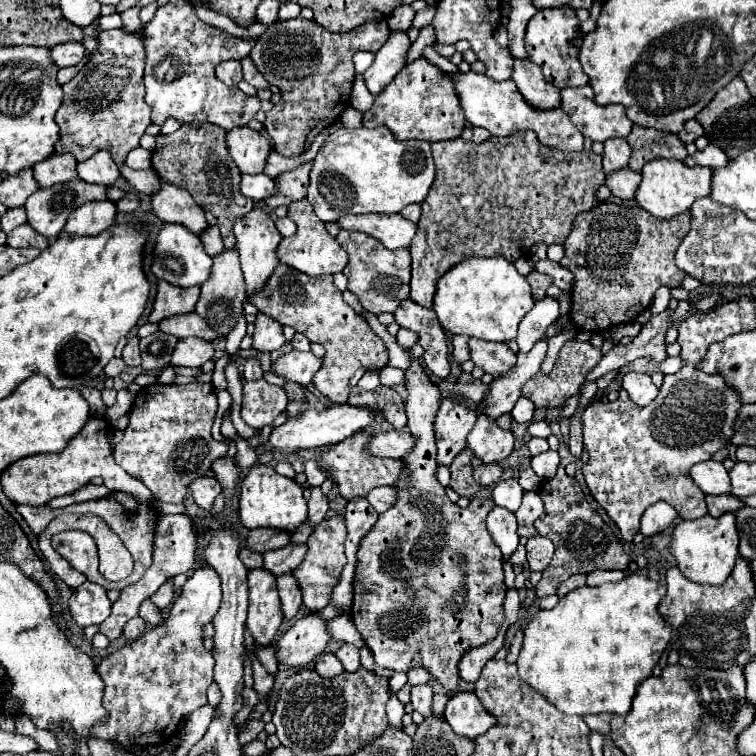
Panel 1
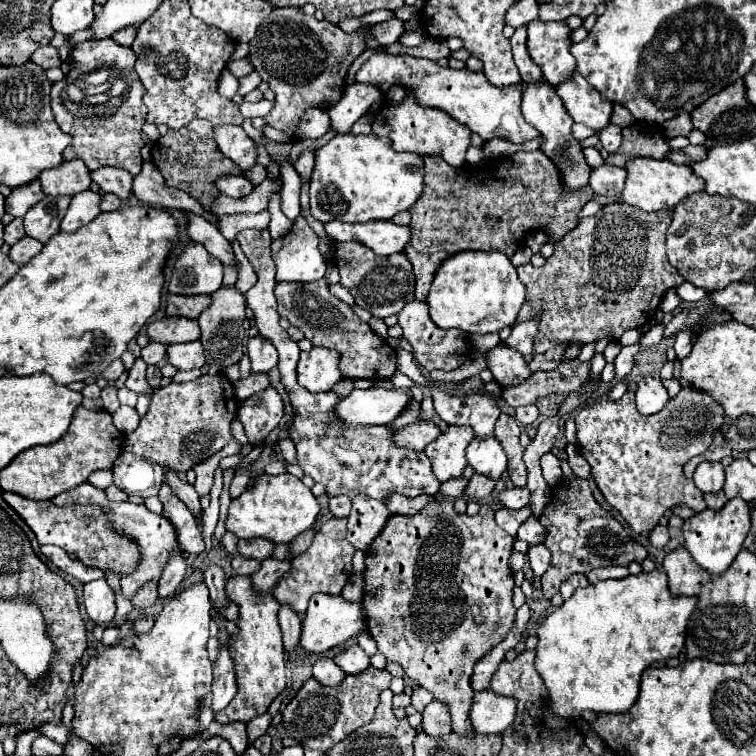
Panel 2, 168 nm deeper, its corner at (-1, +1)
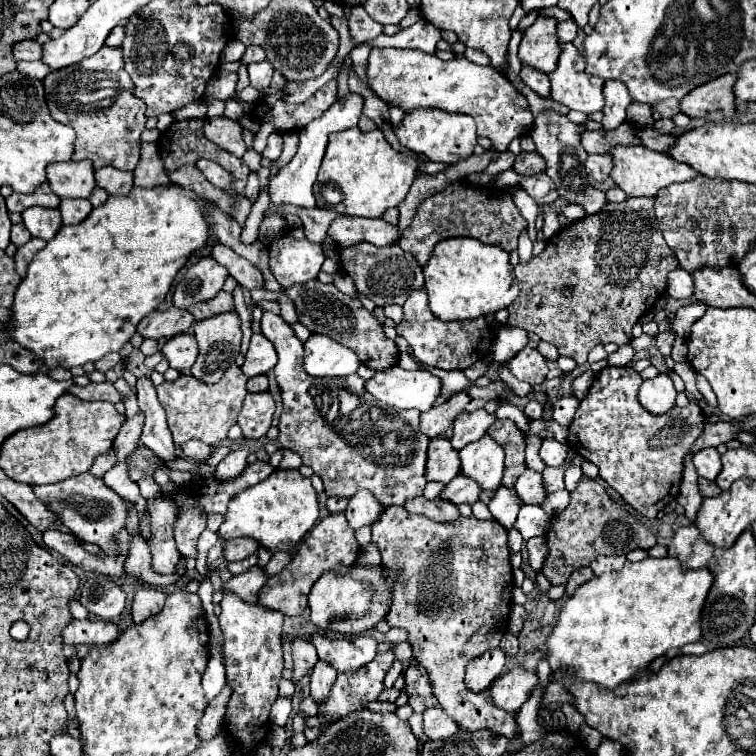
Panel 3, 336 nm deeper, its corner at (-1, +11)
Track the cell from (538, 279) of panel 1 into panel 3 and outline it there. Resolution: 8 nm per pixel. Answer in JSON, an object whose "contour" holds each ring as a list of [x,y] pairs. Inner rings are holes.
{"contour":[[[628,197],[626,201],[622,201],[622,203],[608,203],[602,211],[598,211],[598,213],[594,213],[594,215],[588,215],[588,217],[584,217],[584,219],[580,219],[580,221],[574,221],[574,223],[570,223],[568,227],[562,227],[556,235],[552,235],[550,239],[548,239],[548,243],[546,243],[546,249],[538,255],[538,257],[532,257],[530,261],[526,261],[526,263],[518,263],[516,267],[514,267],[514,277],[516,277],[516,281],[518,281],[518,285],[520,285],[520,295],[516,297],[516,301],[508,307],[508,323],[510,325],[516,325],[516,327],[522,327],[522,329],[526,329],[526,331],[532,331],[532,333],[536,333],[542,341],[548,341],[548,343],[552,343],[552,345],[556,345],[556,349],[558,349],[558,353],[560,355],[564,355],[564,357],[572,357],[578,365],[584,365],[586,363],[586,357],[588,357],[588,351],[596,345],[596,343],[602,343],[602,345],[606,345],[606,343],[618,343],[618,345],[626,345],[626,343],[630,343],[632,341],[632,325],[644,315],[644,313],[648,313],[648,311],[652,311],[654,309],[654,305],[656,305],[656,301],[658,299],[662,299],[664,297],[664,293],[666,293],[666,275],[670,273],[670,271],[674,271],[678,267],[678,259],[674,257],[674,253],[670,251],[670,247],[666,245],[666,241],[664,241],[664,237],[662,237],[662,233],[660,233],[660,229],[658,229],[658,219],[654,217],[654,199],[650,199],[650,197]],[[566,289],[570,289],[570,293],[572,293],[572,297],[566,297]]]}

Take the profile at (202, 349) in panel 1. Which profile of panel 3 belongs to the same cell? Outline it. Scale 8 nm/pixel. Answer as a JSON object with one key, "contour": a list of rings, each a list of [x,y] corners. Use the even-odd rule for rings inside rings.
{"contour":[[[190,333],[176,335],[166,341],[166,345],[162,347],[162,353],[168,359],[170,367],[178,371],[188,371],[198,357],[198,343]]]}

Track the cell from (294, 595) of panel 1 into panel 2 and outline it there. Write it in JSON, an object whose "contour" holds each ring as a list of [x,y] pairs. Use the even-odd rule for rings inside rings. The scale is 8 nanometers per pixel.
{"contour":[[[280,607],[280,627],[284,637],[284,647],[288,653],[294,653],[300,645],[300,633],[302,633],[302,621],[296,611],[290,607]]]}

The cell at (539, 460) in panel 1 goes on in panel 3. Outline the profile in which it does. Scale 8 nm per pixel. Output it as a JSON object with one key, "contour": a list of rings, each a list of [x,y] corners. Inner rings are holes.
{"contour":[[[546,437],[546,439],[542,441],[542,447],[540,447],[540,457],[542,457],[542,461],[544,461],[546,465],[550,465],[550,467],[560,467],[560,465],[564,463],[564,459],[566,459],[566,451],[568,451],[566,445],[560,445],[556,439]]]}

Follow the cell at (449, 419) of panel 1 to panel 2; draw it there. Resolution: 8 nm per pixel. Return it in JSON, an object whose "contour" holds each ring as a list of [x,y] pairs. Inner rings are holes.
{"contour":[[[448,427],[434,443],[430,443],[424,453],[432,463],[432,471],[440,483],[460,477],[466,469],[464,449],[472,441],[474,435],[466,431],[466,427]]]}

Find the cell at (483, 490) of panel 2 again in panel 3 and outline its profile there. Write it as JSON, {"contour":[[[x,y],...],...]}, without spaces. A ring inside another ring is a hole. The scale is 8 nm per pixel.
{"contour":[[[462,473],[456,475],[446,485],[446,489],[440,493],[442,499],[452,501],[456,505],[460,505],[460,503],[470,503],[472,505],[474,501],[478,501],[478,495],[480,495],[478,485],[474,485],[474,481],[470,481],[470,477],[462,477]]]}

